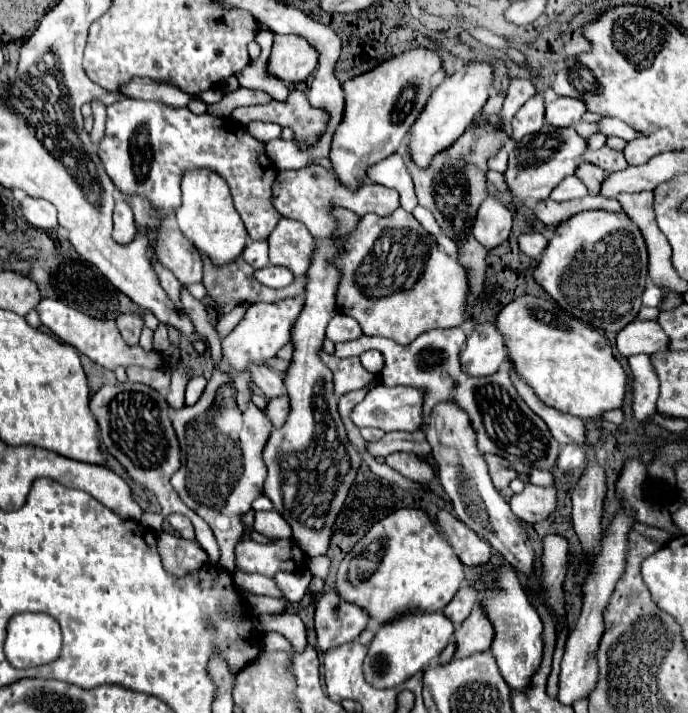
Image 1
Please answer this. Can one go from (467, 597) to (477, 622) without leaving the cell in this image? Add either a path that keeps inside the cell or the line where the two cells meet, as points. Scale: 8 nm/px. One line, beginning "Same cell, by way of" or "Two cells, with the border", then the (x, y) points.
Two cells, with the border (456, 625), (461, 624), (471, 614), (475, 602), (479, 600)

